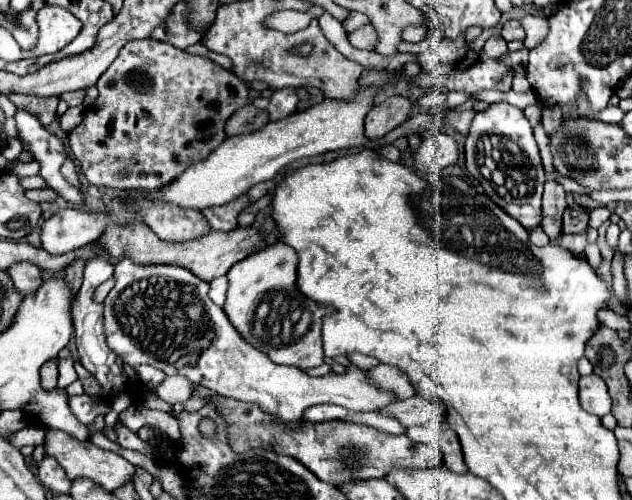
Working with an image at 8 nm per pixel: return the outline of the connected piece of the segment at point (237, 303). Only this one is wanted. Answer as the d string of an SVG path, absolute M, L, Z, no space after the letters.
M276 243L232 265L226 275L228 293L224 313L236 331L240 331L242 339L264 351L274 363L310 369L324 363L322 317L326 309L296 289L296 263L296 251L284 243Z

